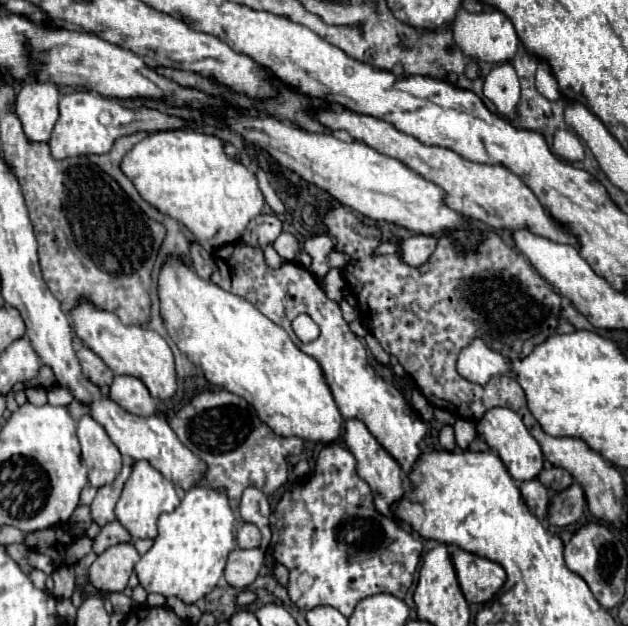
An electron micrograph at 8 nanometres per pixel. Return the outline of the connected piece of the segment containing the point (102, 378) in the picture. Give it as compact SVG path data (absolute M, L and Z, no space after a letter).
M80 347L80 349L78 349L78 359L80 359L80 363L82 363L84 375L86 375L88 379L92 379L96 385L106 387L106 385L112 383L114 373L110 371L110 367L108 367L94 351L90 351L88 347Z

